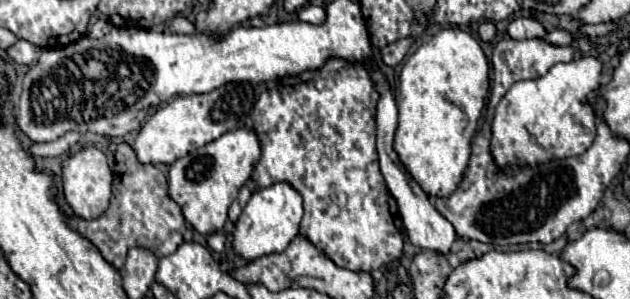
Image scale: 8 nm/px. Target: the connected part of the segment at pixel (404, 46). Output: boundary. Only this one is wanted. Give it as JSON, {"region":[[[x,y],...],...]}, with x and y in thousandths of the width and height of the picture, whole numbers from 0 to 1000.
{"region":[[[635,130],[635,137],[610,157],[610,164],[603,171],[603,197],[606,197],[613,217],[625,224],[625,217],[632,217],[632,211],[644,191],[644,177],[648,177],[651,157],[654,157],[654,144],[657,144],[654,130]]]}

